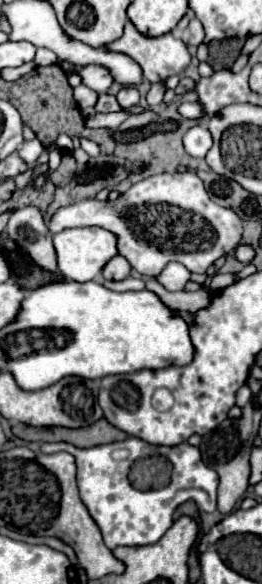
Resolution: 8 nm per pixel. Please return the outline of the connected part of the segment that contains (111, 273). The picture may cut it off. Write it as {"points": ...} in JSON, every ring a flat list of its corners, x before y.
{"points":[[114,256,108,260,108,264,102,268,102,276,106,280,124,280,130,274,130,264,124,256]]}

